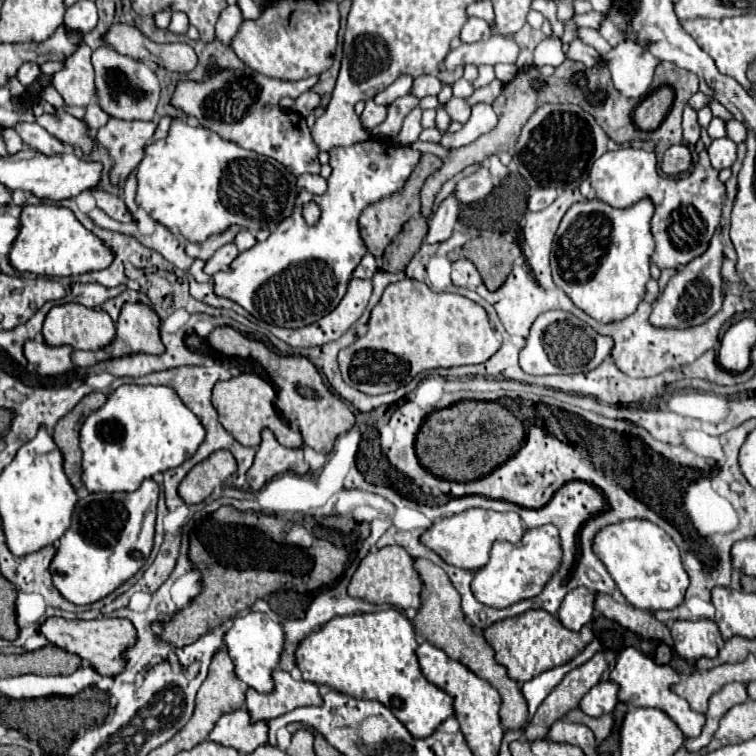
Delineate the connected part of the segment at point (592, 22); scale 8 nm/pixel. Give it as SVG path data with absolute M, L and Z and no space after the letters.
M589 12L589 14L583 14L583 16L575 16L575 22L581 26L581 28L599 28L601 24L603 24L603 20L605 20L605 14L601 14L601 12Z

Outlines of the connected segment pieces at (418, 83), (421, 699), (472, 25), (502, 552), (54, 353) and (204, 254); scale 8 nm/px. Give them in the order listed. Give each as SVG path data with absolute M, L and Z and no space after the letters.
M419 76L419 78L415 78L409 94L417 96L417 98L423 98L427 94L439 94L439 90L441 90L441 84L435 76Z
M389 608L371 614L335 616L299 644L295 658L307 682L325 684L355 698L377 700L395 712L411 736L427 738L455 710L453 698L425 680L415 650L413 624L399 610Z
M469 18L461 30L461 42L479 42L489 38L491 38L491 28L481 18Z
M553 524L525 530L519 544L511 544L511 542L493 544L491 558L483 568L475 572L471 590L481 604L491 608L507 608L515 602L539 596L545 584L551 580L553 572L559 570L561 558L563 558L563 550L559 542L559 530Z
M29 340L25 344L25 356L41 376L57 376L73 370L71 346L49 346L43 340Z
M229 226L223 234L217 234L217 236L211 236L207 238L205 242L199 242L199 244L193 244L193 242L187 242L185 246L185 252L191 256L191 258L201 258L201 260L207 260L217 248L221 248L223 244L229 244L229 242L235 242L235 236L239 232L239 226Z

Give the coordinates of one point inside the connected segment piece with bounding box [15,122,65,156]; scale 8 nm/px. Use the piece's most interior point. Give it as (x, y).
(35, 136)

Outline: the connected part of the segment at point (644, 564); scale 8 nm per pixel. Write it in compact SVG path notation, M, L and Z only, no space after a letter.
M625 520L603 528L593 540L593 552L605 564L625 600L647 612L677 608L689 588L689 576L683 570L679 548L673 538L649 520Z

